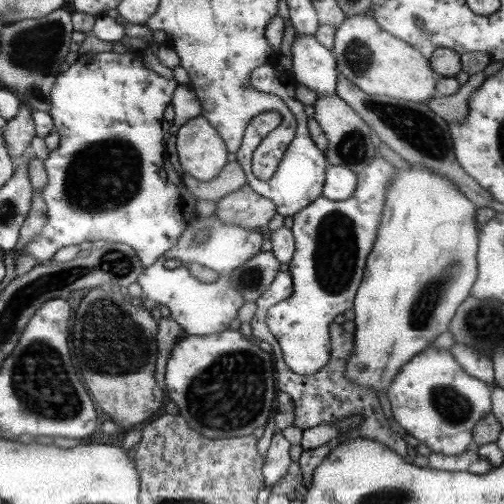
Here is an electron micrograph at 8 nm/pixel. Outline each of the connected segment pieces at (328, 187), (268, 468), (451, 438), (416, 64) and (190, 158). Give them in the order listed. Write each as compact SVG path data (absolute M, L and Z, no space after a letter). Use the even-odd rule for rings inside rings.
M329 166L322 196L340 202L352 197L358 185L358 175L348 166Z
M277 431L271 438L267 454L264 456L266 465L263 467L263 478L265 485L270 489L278 484L288 472L288 466L292 464L290 460L290 442L282 432Z
M428 347L400 369L387 389L394 419L408 430L408 435L428 446L432 453L451 456L463 454L474 446L475 425L492 410L491 395L495 384L487 384L479 379L468 374L448 350Z
M366 13L350 16L337 28L334 39L338 71L362 92L425 103L435 96L439 77L428 58L404 39L396 38Z
M204 116L191 118L175 135L179 156L176 165L182 174L208 182L226 166L227 144Z

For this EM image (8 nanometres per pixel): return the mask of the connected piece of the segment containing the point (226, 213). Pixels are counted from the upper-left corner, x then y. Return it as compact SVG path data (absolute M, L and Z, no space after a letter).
M247 184L234 193L223 196L216 204L214 215L224 223L236 223L248 230L266 229L274 214L275 202L256 193Z

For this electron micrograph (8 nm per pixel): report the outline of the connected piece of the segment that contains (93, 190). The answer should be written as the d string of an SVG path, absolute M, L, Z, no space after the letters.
M109 51L96 54L81 54L78 60L70 66L70 68L63 72L58 79L58 83L54 87L54 109L52 109L52 116L55 118L55 124L57 130L61 135L61 142L59 147L53 151L50 158L46 161L48 166L48 172L50 172L50 183L46 187L45 198L49 204L50 221L46 225L44 232L40 236L36 237L36 240L26 245L26 254L34 256L40 265L46 262L51 262L56 254L68 246L80 246L84 242L96 242L101 240L103 243L107 241L120 242L122 244L129 244L134 248L138 258L141 260L143 268L151 267L154 262L165 258L166 252L168 252L178 241L180 236L183 236L184 229L188 228L188 225L198 218L198 211L196 211L196 199L190 195L190 191L186 188L186 185L174 186L170 182L166 182L164 178L160 178L160 166L162 166L162 154L164 154L164 148L162 148L162 114L166 110L166 106L170 104L172 100L172 94L174 94L174 88L176 88L176 80L166 80L162 76L158 76L156 72L148 70L142 62L142 54L140 52L130 52L120 54L118 52Z

